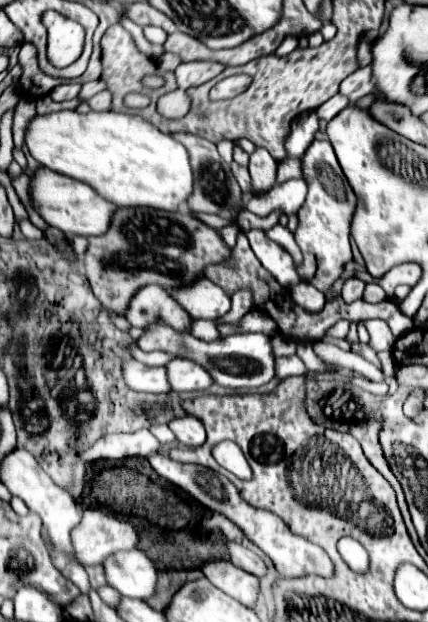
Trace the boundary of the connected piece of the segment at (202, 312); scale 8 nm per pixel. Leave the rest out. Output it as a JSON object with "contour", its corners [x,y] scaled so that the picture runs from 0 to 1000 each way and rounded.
{"contour":[[[486,449],[453,455],[444,468],[397,468],[397,474],[407,474],[407,481],[463,513],[514,513],[537,500],[537,477],[528,468]]]}

